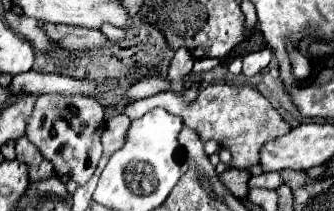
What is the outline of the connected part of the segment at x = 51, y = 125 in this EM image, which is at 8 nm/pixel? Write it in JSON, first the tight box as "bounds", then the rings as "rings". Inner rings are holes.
{"bounds":[27,94,105,186],"rings":[[[43,94],[31,118],[27,120],[27,138],[39,148],[39,152],[53,164],[55,172],[75,180],[79,186],[95,174],[101,158],[101,134],[105,130],[105,114],[95,98],[87,96],[59,96]]]}

